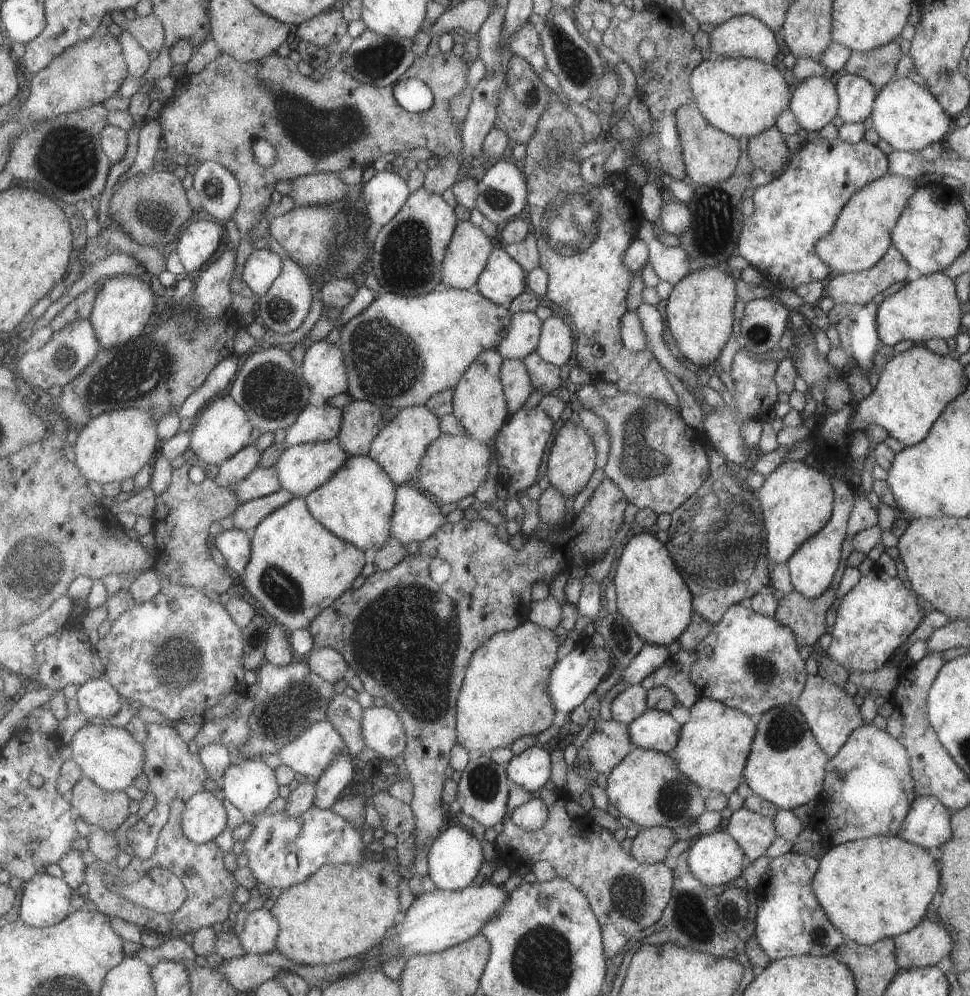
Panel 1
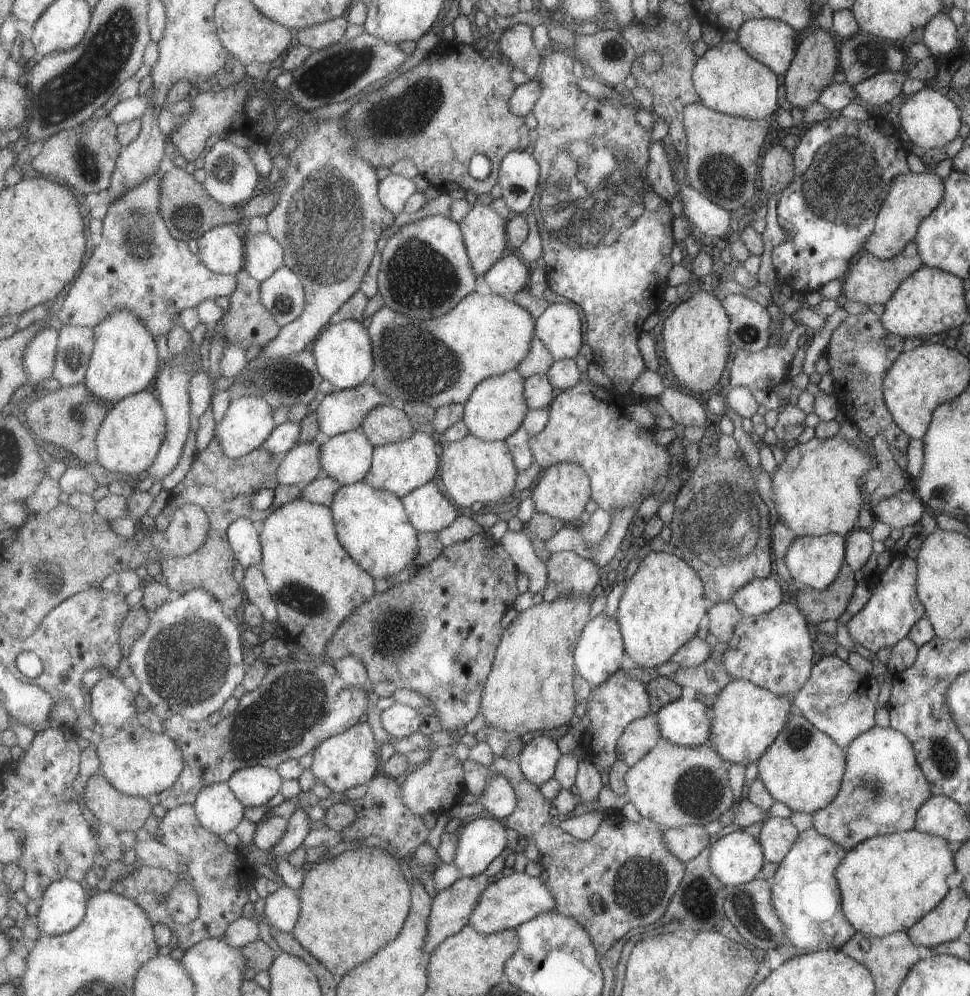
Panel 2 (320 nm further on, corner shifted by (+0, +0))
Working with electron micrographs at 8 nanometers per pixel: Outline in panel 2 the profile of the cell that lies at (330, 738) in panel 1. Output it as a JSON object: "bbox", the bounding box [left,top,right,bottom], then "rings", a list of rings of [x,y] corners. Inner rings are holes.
{"bbox":[311,723,380,793],"rings":[[[359,723],[340,735],[324,740],[313,752],[311,770],[317,780],[324,783],[331,791],[342,793],[359,784],[369,783],[376,774],[380,773],[378,753],[371,726],[368,723]]]}

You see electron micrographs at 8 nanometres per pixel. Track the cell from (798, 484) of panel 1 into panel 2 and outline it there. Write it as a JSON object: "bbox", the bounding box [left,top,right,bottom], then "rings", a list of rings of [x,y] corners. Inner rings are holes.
{"bbox":[770,434,873,537],"rings":[[[838,434],[828,439],[817,439],[813,437],[806,443],[791,443],[788,446],[788,450],[783,462],[779,466],[775,466],[774,472],[770,478],[772,486],[772,500],[774,502],[772,509],[773,516],[777,516],[777,519],[781,519],[791,529],[791,532],[793,532],[795,537],[802,537],[807,535],[817,536],[827,533],[839,534],[839,536],[845,537],[857,527],[857,515],[859,514],[859,510],[861,510],[861,508],[870,510],[867,505],[863,504],[863,498],[861,498],[861,494],[863,493],[861,483],[865,478],[865,472],[867,472],[871,466],[873,466],[873,458],[871,458],[865,449],[859,450],[857,446],[853,445],[853,442],[845,440],[845,438],[842,438]]]}

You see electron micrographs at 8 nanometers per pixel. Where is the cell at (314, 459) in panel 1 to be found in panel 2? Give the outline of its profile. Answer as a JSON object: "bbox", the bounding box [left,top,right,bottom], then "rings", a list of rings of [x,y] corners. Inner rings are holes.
{"bbox":[321,430,374,485],"rings":[[[363,430],[349,431],[326,438],[321,447],[324,474],[329,474],[344,485],[365,480],[371,470],[374,445]]]}

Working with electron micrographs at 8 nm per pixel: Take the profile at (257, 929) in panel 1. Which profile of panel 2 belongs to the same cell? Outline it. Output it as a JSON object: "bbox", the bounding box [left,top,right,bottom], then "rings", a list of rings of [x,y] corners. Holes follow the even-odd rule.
{"bbox":[265,885,302,933],"rings":[[[283,885],[277,892],[266,898],[265,916],[270,920],[271,928],[275,927],[281,932],[293,933],[298,925],[301,913],[302,898],[300,897],[300,890]]]}

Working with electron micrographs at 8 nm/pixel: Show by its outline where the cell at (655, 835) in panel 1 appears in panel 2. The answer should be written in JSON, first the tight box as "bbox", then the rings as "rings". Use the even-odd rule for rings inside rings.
{"bbox":[662,825,709,862],"rings":[[[685,825],[663,829],[662,839],[669,852],[681,862],[689,862],[709,846],[709,835],[702,826]]]}

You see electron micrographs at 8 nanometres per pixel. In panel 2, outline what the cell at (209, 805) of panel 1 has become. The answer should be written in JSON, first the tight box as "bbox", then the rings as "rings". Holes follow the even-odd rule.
{"bbox":[194,782,245,837],"rings":[[[228,782],[207,786],[199,794],[197,802],[194,805],[203,826],[206,826],[220,837],[233,832],[241,824],[241,820],[245,818],[245,804],[239,800],[238,795],[235,794],[235,791],[229,786]]]}

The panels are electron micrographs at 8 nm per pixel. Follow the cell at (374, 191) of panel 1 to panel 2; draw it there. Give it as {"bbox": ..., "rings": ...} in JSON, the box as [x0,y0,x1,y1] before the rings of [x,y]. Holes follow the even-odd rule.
{"bbox":[379,173,415,214],"rings":[[[389,173],[379,181],[379,202],[393,214],[401,212],[415,192],[415,183],[401,175]]]}

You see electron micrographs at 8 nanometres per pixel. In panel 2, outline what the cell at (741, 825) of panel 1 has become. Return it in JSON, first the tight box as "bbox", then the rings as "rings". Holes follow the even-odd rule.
{"bbox":[757,817,798,864],"rings":[[[767,817],[757,840],[762,846],[765,862],[779,864],[798,837],[798,830],[788,818]]]}

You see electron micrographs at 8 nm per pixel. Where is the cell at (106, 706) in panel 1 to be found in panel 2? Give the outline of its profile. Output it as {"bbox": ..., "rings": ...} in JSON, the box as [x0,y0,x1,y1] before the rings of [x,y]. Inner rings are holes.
{"bbox":[90,673,139,729],"rings":[[[105,673],[90,690],[90,712],[99,725],[121,729],[139,710],[136,694],[125,680]]]}

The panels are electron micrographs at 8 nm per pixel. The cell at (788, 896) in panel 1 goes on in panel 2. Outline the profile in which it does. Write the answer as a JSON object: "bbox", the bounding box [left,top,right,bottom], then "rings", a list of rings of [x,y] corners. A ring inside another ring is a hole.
{"bbox":[770,827,855,952],"rings":[[[813,827],[798,832],[798,837],[789,849],[789,852],[778,864],[776,872],[771,879],[770,893],[772,905],[776,916],[782,922],[784,936],[795,948],[805,948],[808,952],[827,949],[839,949],[855,932],[854,928],[847,922],[841,910],[841,897],[837,886],[834,870],[843,860],[846,850],[819,834]]]}

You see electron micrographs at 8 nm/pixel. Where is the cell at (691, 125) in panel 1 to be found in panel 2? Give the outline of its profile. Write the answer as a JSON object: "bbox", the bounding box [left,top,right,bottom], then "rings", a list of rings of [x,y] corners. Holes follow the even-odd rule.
{"bbox":[682,102,769,212],"rings":[[[691,102],[682,110],[682,123],[686,134],[686,151],[684,152],[686,169],[683,172],[686,183],[712,203],[729,212],[751,204],[753,192],[755,192],[755,175],[759,173],[757,160],[759,160],[759,152],[766,148],[765,136],[769,132],[765,119],[754,121],[734,117],[711,110],[701,102]]]}

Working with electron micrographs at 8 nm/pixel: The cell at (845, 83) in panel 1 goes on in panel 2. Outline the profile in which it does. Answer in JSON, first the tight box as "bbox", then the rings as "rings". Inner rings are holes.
{"bbox":[853,71,905,106],"rings":[[[885,71],[874,74],[856,85],[853,90],[856,96],[871,106],[879,106],[888,103],[901,92],[901,84],[905,80],[903,71]]]}

